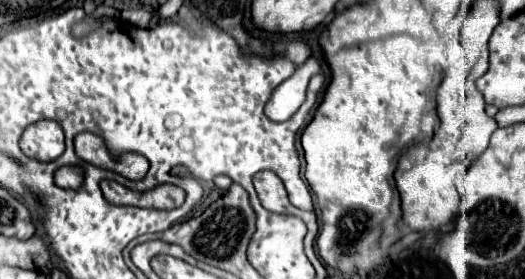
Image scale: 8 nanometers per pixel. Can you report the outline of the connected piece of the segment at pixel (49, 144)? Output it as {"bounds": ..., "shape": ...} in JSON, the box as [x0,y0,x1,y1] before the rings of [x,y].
{"bounds":[20,121,64,161],"shape":[[[38,121],[20,137],[20,149],[24,155],[38,161],[54,161],[64,153],[64,133],[58,121]]]}

